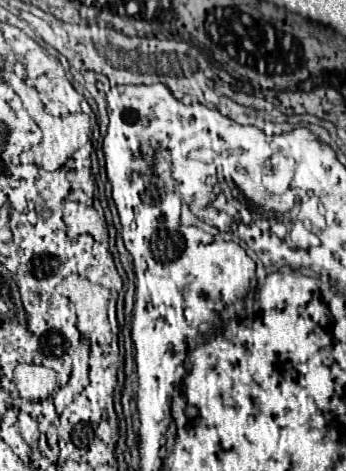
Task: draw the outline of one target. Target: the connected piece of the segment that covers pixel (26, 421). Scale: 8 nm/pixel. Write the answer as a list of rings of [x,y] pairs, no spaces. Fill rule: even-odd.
[[[19,412],[18,419],[19,428],[23,437],[26,440],[33,440],[35,438],[35,443],[31,444],[35,446],[34,449],[37,449],[37,442],[40,436],[37,421],[35,421],[29,414],[25,412]]]

